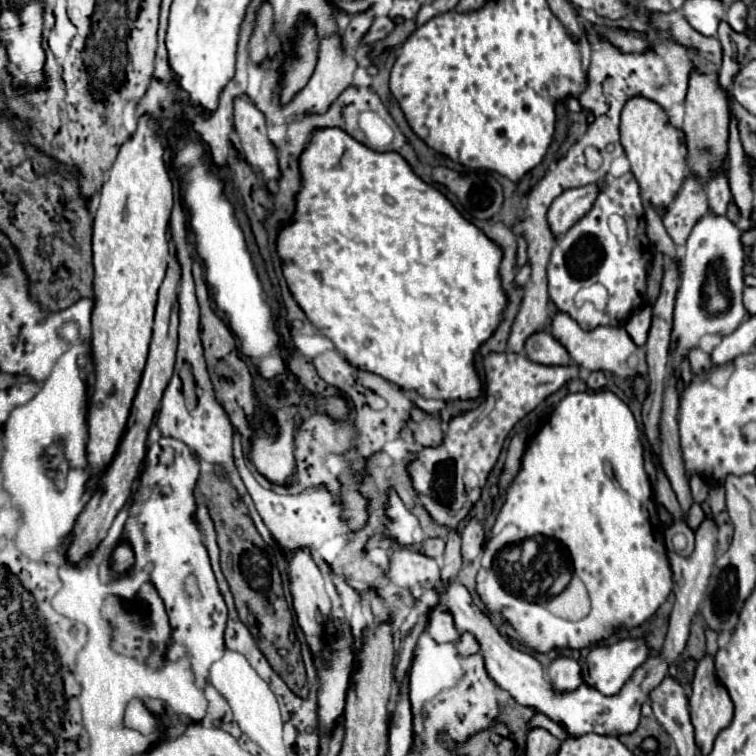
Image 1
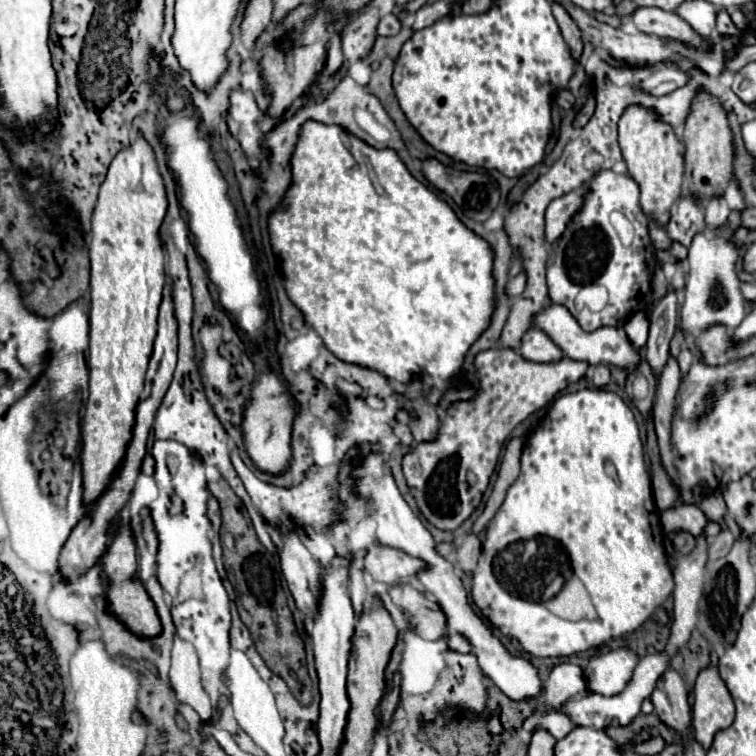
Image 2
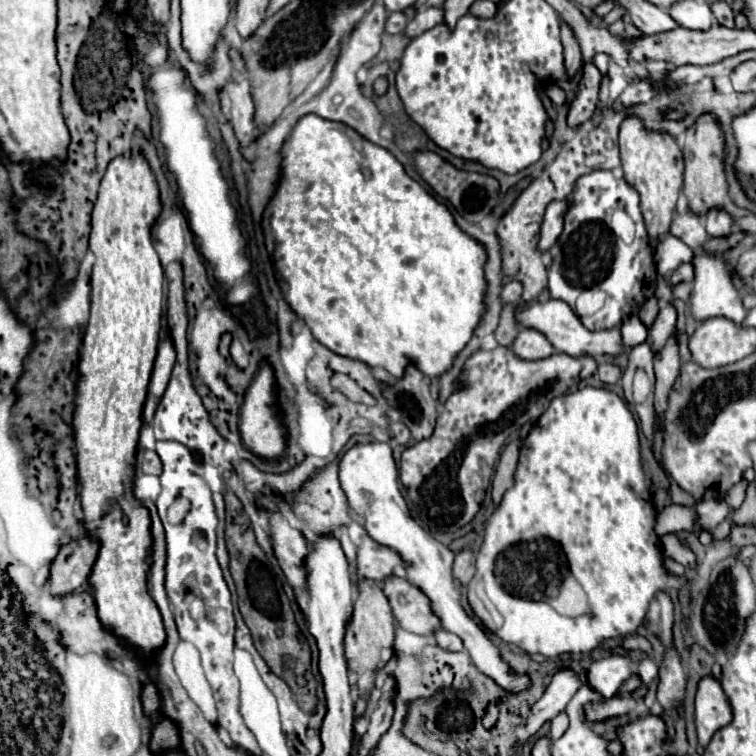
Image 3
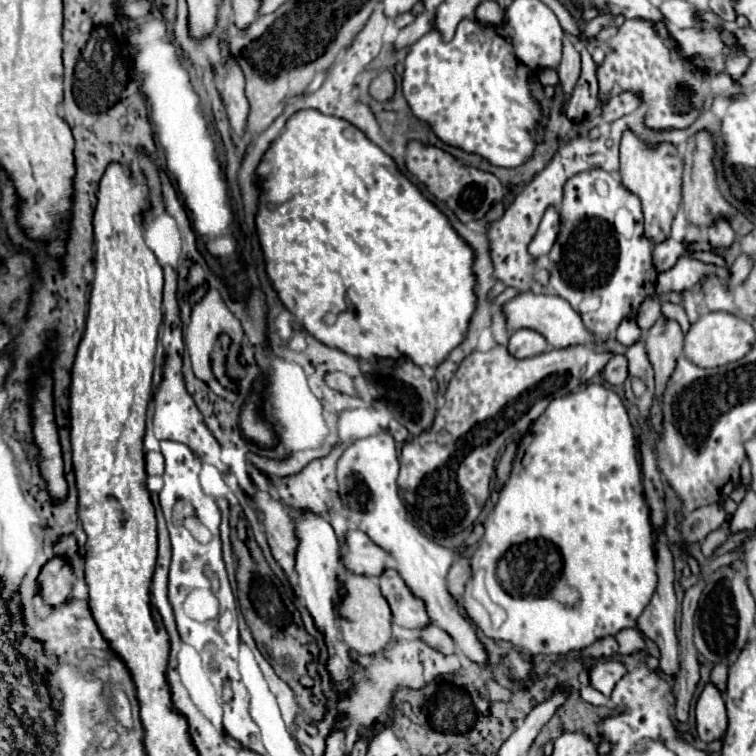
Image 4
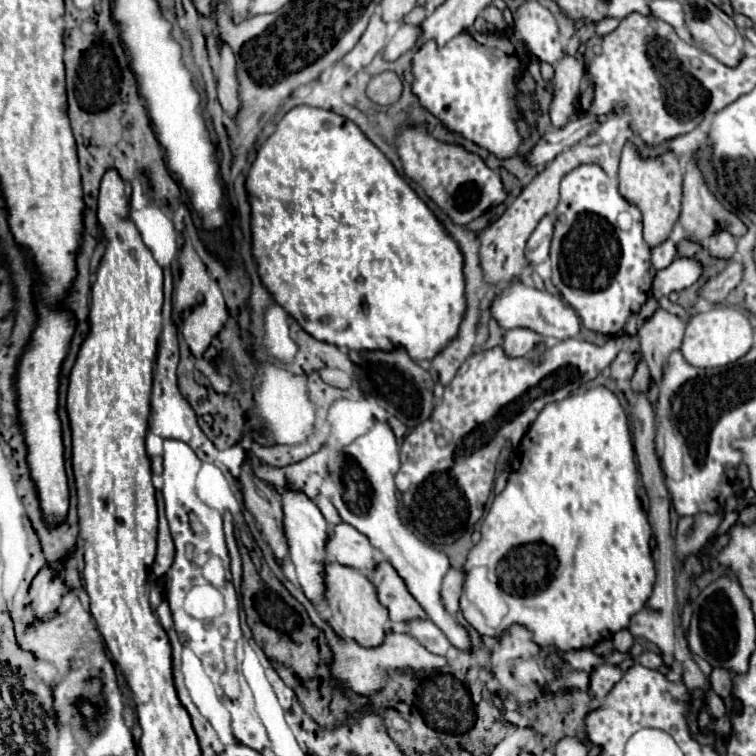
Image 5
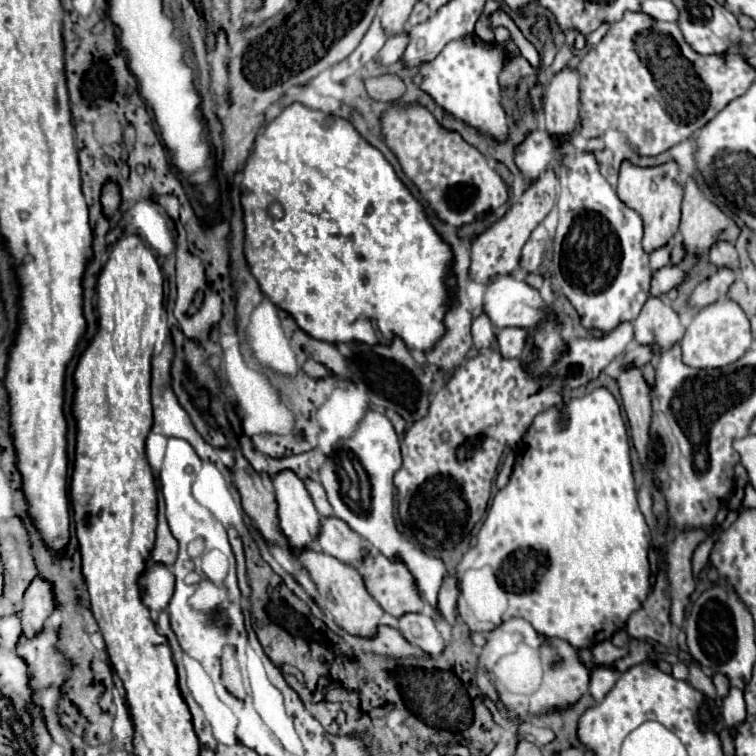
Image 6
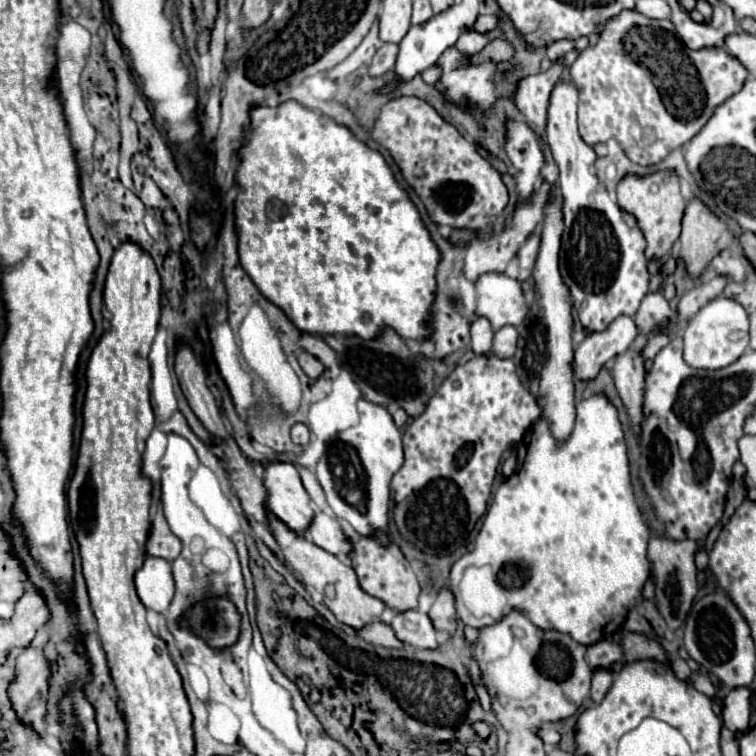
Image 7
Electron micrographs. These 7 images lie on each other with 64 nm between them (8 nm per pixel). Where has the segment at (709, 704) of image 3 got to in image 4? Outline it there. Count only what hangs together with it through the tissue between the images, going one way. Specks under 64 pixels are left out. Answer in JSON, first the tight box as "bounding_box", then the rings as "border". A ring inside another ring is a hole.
{"bounding_box":[696,684,728,742],"border":[[[706,684],[696,704],[696,726],[702,742],[720,740],[728,728],[724,698],[714,684]]]}

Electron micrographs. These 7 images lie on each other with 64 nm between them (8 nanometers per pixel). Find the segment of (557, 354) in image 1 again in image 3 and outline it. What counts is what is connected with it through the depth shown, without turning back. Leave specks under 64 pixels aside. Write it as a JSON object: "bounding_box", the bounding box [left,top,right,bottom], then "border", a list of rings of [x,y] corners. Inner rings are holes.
{"bounding_box":[512,328,556,360],"border":[[[524,328],[512,342],[512,352],[516,352],[516,356],[520,356],[522,360],[540,360],[552,356],[556,350],[542,332]]]}

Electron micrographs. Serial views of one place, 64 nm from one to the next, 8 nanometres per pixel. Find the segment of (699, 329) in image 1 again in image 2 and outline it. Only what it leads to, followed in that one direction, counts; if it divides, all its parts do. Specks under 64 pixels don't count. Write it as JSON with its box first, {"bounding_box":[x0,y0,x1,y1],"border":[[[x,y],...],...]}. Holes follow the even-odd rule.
{"bounding_box":[680,228,746,334],"border":[[[720,228],[696,234],[688,248],[688,282],[684,288],[684,302],[680,308],[680,326],[686,332],[698,334],[714,324],[736,328],[746,316],[744,298],[740,294],[740,280],[736,276],[736,246],[730,242],[730,228]]]}

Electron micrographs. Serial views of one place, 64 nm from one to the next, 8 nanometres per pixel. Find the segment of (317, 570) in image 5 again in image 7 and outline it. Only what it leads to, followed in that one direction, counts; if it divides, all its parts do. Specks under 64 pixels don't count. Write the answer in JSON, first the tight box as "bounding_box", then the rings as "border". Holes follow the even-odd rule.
{"bounding_box":[264,462,314,532],"border":[[[268,462],[264,464],[264,488],[268,492],[268,506],[270,510],[292,530],[296,532],[304,532],[314,516],[312,508],[310,508],[310,496],[302,486],[302,480],[298,476],[298,470],[294,464],[290,462]]]}

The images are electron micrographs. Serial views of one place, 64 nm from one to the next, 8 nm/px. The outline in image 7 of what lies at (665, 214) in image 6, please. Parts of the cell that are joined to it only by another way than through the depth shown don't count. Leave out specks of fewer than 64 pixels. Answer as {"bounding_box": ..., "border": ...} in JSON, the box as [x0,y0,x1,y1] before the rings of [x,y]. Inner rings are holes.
{"bounding_box":[618,170,686,258],"border":[[[662,170],[650,176],[626,176],[618,184],[618,204],[624,212],[632,214],[638,222],[638,228],[642,230],[646,238],[646,256],[650,258],[666,258],[674,246],[674,242],[680,236],[680,224],[684,216],[686,202],[680,194],[678,176],[672,170]]]}

